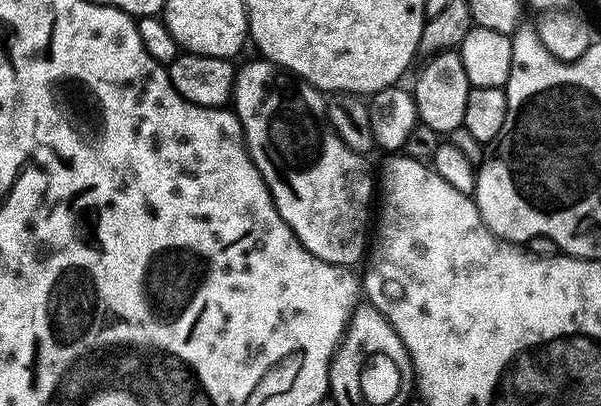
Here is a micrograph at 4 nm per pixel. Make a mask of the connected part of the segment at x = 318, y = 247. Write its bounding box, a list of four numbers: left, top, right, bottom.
[231,58,375,265]

